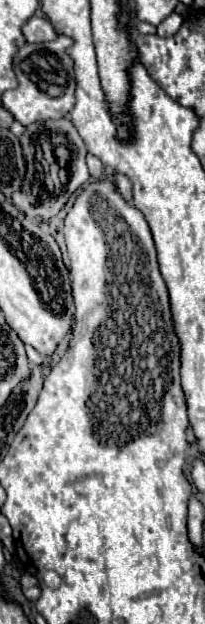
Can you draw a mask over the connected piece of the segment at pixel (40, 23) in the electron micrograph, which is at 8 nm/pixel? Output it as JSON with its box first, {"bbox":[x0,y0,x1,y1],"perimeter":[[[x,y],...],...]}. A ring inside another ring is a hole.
{"bbox":[21,16,57,42],"perimeter":[[[31,16],[21,30],[27,42],[51,42],[57,36],[51,22],[43,16]]]}

